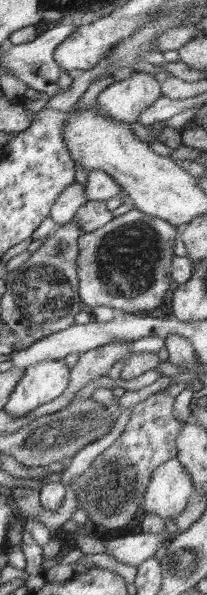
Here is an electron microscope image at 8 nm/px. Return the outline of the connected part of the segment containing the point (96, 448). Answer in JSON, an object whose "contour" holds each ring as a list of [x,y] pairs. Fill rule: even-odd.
{"contour":[[[132,408],[123,411],[107,435],[95,440],[93,443],[87,444],[81,450],[77,451],[77,454],[71,461],[71,465],[62,472],[61,483],[67,487],[72,478],[82,475],[88,470],[95,458],[117,440],[117,437],[123,430],[124,424],[130,420],[131,411]]]}

